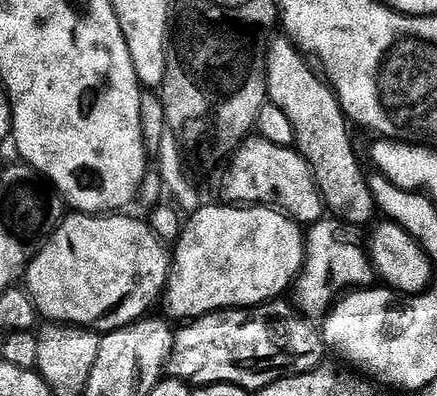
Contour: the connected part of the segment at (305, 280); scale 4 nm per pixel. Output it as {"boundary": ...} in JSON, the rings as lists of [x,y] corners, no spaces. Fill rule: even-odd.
{"boundary":[[[327,223],[313,224],[306,229],[305,259],[293,284],[294,307],[299,307],[302,315],[312,322],[322,321],[344,290],[363,290],[377,280],[377,269],[368,249],[346,240],[341,233],[335,232],[333,225]]]}

